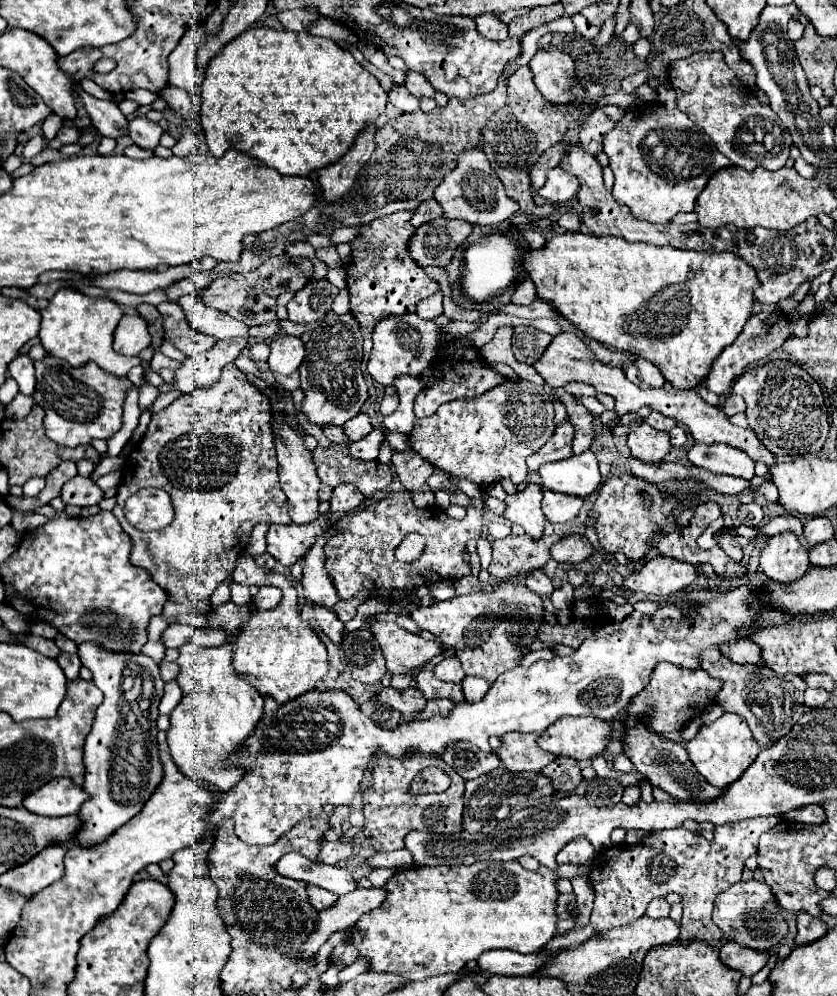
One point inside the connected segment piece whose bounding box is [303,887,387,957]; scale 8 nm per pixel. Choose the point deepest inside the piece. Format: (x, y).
(350, 907)

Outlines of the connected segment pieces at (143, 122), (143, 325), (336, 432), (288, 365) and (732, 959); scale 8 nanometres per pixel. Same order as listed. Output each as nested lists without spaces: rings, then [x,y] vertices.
[[[139,117],[139,119],[133,119],[129,123],[129,129],[131,129],[131,139],[135,145],[143,147],[143,149],[155,149],[159,145],[159,137],[163,133],[163,129],[159,127],[159,123],[153,123],[149,121],[147,117]]]
[[[123,315],[115,329],[115,351],[121,355],[137,355],[151,345],[147,321],[141,315]]]
[[[329,427],[329,429],[325,429],[323,431],[333,443],[337,443],[337,445],[349,445],[351,441],[347,439],[347,435],[343,433],[343,429],[341,427]]]
[[[279,335],[277,339],[271,341],[269,347],[271,347],[271,355],[267,359],[267,365],[273,373],[279,375],[291,375],[293,371],[297,371],[305,357],[305,347],[299,337]]]
[[[725,943],[721,949],[719,949],[719,959],[731,967],[731,969],[737,969],[741,971],[743,975],[751,977],[755,975],[757,971],[761,971],[765,965],[767,965],[767,959],[769,959],[771,951],[757,951],[757,949],[747,949],[743,945],[737,945],[737,943]]]

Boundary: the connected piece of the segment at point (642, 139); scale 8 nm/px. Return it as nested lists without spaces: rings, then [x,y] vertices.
[[[659,103],[627,109],[617,127],[603,139],[603,151],[615,173],[613,197],[627,205],[633,217],[649,223],[669,223],[677,213],[693,211],[707,181],[719,169],[733,165],[685,113]]]

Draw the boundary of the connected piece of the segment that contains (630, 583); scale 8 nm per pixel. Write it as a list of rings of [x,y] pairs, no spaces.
[[[655,557],[647,561],[639,571],[623,579],[623,587],[641,591],[647,595],[667,597],[687,589],[697,579],[697,567],[671,557]]]

